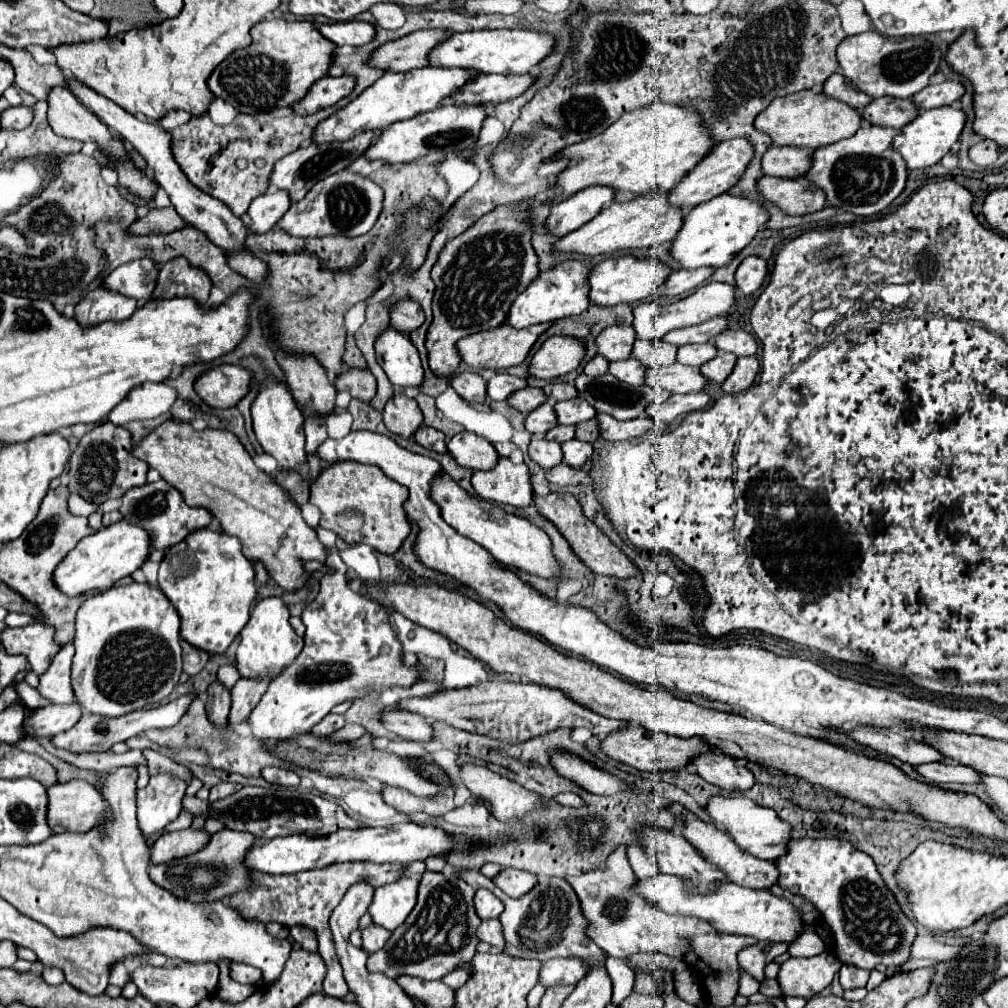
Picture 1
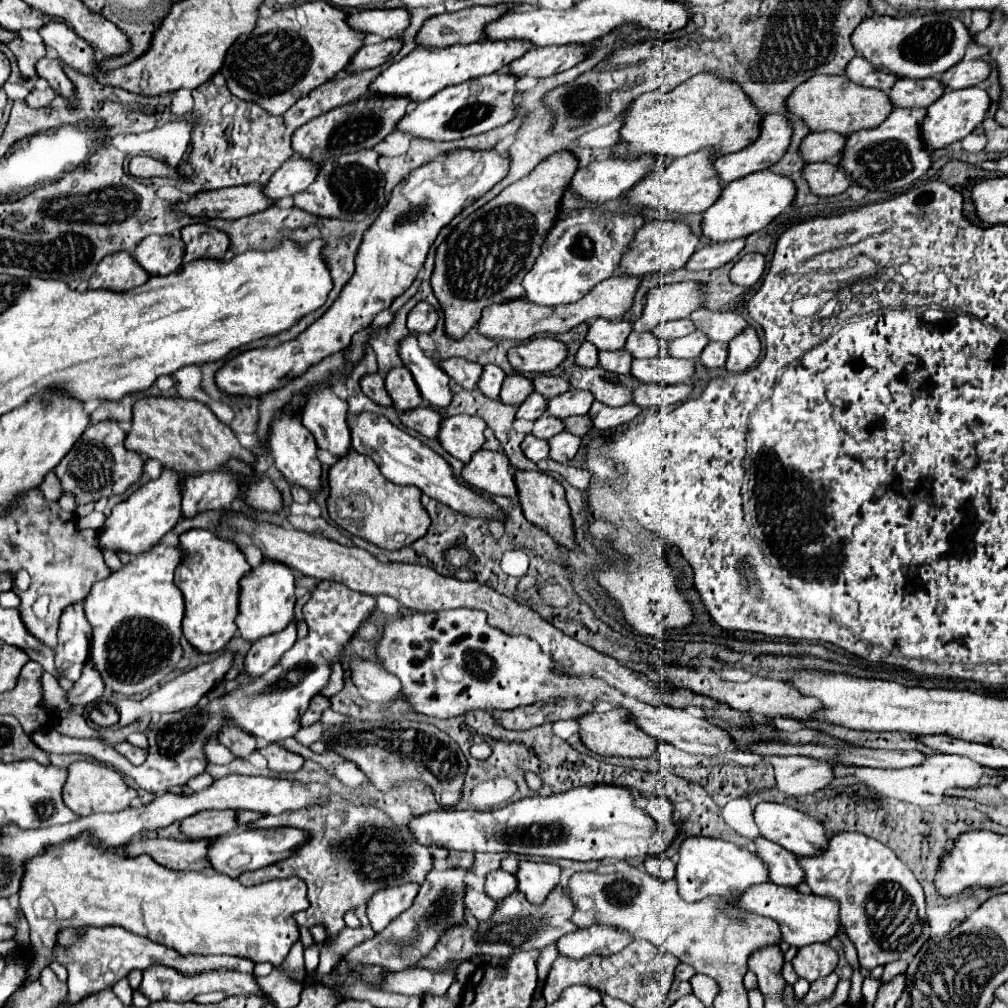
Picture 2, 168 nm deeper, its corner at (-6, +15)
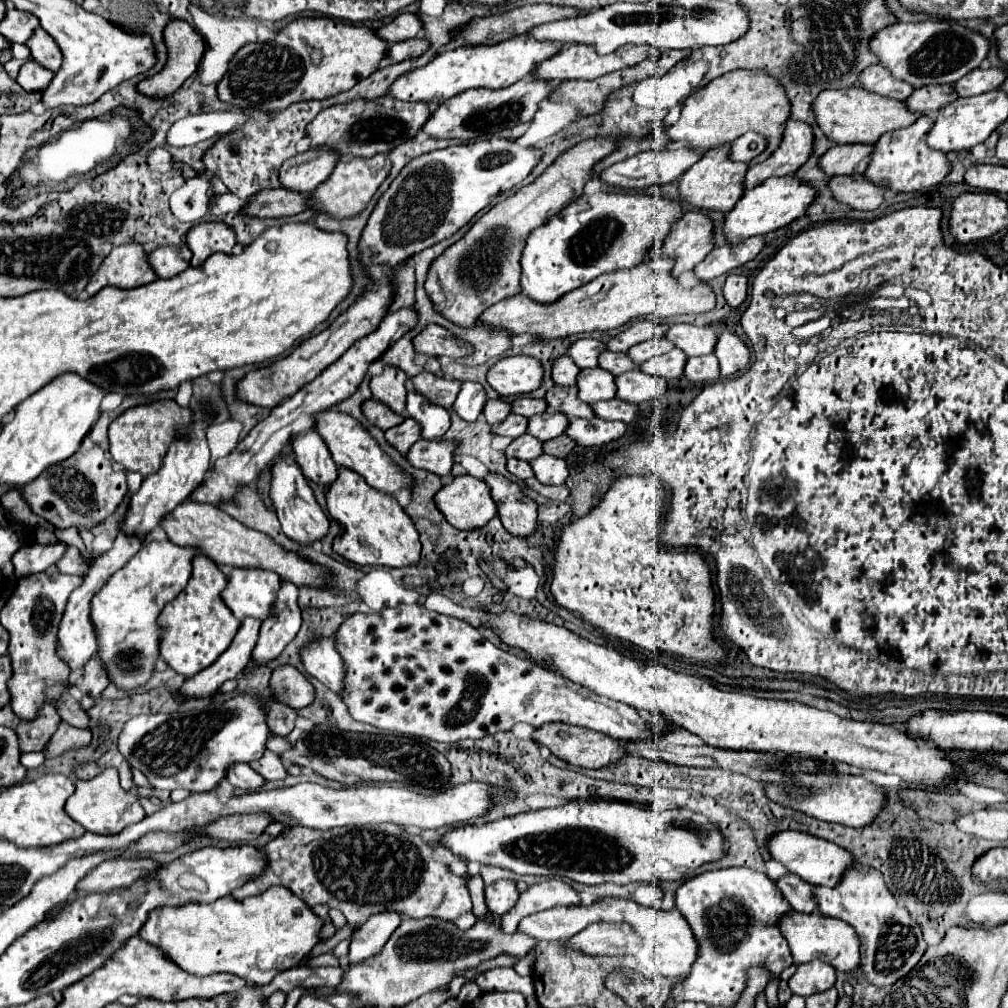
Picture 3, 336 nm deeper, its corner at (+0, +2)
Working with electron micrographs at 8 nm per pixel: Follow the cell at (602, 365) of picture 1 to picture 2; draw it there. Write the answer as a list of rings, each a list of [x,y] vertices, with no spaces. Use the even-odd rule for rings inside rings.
[[[583,342],[579,352],[577,352],[577,364],[579,366],[585,366],[585,368],[593,368],[599,364],[599,356],[597,356],[597,348],[591,344],[591,342]]]

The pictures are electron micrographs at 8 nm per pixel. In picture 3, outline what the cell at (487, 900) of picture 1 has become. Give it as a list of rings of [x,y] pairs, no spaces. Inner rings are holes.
[[[497,881],[489,887],[485,887],[485,899],[487,899],[487,907],[491,913],[503,915],[507,913],[519,897],[519,889],[513,881]]]

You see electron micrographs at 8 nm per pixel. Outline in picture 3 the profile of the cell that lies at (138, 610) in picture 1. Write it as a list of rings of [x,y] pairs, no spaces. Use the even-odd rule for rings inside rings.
[[[151,541],[143,545],[125,567],[113,573],[105,587],[93,597],[91,619],[97,631],[97,653],[107,665],[109,679],[117,687],[133,691],[145,685],[153,675],[161,637],[157,617],[165,603],[185,589],[191,577],[191,561],[197,553],[199,549],[195,547],[179,547],[171,541]]]

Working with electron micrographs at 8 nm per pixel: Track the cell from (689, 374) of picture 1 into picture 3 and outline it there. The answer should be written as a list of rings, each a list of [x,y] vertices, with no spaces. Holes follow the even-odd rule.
[[[633,369],[629,373],[621,373],[615,377],[617,385],[617,397],[627,403],[641,403],[661,397],[667,391],[667,381],[659,377],[649,377],[641,373],[639,369]]]

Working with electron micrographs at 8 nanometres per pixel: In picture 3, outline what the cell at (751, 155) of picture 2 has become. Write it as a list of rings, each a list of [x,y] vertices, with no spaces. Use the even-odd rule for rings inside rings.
[[[789,119],[779,149],[763,163],[753,165],[745,177],[745,189],[753,189],[769,177],[795,173],[813,153],[813,129],[803,121]]]

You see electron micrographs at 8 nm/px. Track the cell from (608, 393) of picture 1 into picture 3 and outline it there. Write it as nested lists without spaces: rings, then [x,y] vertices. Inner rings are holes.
[[[563,387],[563,391],[567,391],[565,399],[561,399],[561,405],[557,407],[559,413],[571,417],[581,417],[581,419],[591,419],[595,413],[591,409],[591,405],[583,403],[577,399],[577,387]]]

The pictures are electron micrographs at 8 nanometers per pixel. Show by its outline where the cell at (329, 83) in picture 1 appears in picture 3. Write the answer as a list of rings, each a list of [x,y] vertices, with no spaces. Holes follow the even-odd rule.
[[[407,39],[407,41],[401,41],[401,43],[395,43],[389,47],[389,53],[387,57],[393,61],[393,63],[399,63],[399,61],[405,61],[405,59],[413,59],[413,57],[421,57],[425,51],[429,49],[429,41],[427,39]]]

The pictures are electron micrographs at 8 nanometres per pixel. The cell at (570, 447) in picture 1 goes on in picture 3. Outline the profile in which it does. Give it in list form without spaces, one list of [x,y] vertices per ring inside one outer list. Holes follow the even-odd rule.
[[[539,455],[537,459],[531,461],[531,467],[535,471],[535,477],[543,485],[565,485],[565,479],[569,475],[567,463],[563,459],[551,457],[551,455]]]

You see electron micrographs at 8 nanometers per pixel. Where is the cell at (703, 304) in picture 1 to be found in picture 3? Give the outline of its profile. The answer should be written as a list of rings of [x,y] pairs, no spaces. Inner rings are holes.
[[[637,321],[633,323],[631,327],[627,327],[625,331],[617,333],[615,337],[611,337],[605,345],[607,351],[623,351],[641,343],[641,341],[647,341],[647,339],[655,339],[655,337],[663,337],[667,331],[665,325],[657,325],[653,321]]]

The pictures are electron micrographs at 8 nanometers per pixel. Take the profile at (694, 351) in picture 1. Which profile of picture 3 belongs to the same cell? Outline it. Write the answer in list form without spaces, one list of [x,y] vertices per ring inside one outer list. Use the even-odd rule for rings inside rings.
[[[673,349],[665,355],[659,355],[659,357],[653,357],[649,361],[645,361],[639,369],[643,373],[649,373],[649,375],[657,375],[657,377],[663,377],[663,379],[677,379],[683,375],[683,367],[685,367],[685,361],[687,361],[687,355],[681,351],[681,349]]]

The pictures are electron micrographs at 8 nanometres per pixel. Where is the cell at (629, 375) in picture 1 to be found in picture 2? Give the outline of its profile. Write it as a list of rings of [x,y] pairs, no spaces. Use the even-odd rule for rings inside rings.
[[[619,350],[619,352],[599,352],[599,364],[605,370],[609,370],[609,372],[627,374],[631,370],[631,362],[633,362],[633,356],[627,350]]]

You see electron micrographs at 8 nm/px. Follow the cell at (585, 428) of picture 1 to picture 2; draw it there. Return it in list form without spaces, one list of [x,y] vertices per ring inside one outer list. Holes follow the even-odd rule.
[[[583,414],[583,416],[571,416],[565,422],[565,430],[571,432],[571,434],[577,434],[577,436],[585,436],[593,424],[591,424],[591,416],[589,414]]]

